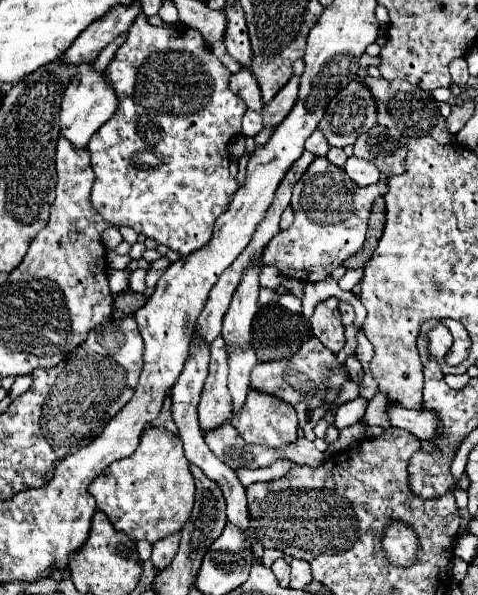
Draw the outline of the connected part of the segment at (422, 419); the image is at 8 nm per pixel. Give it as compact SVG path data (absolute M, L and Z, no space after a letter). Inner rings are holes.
M392 403L392 405L386 407L386 413L388 413L388 421L390 421L392 427L406 429L412 435L416 435L418 439L424 439L424 441L430 441L434 437L438 417L432 411L406 409L398 403Z

